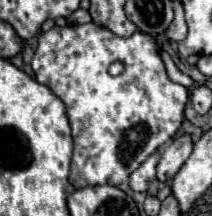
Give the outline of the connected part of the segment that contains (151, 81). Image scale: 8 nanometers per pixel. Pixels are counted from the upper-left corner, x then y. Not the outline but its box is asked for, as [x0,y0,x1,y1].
[32,23,190,189]

